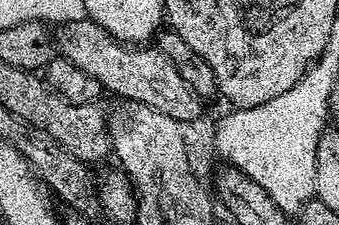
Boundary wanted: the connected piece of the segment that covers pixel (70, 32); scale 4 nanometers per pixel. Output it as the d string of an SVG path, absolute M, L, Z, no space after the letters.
M71 17L60 23L63 24L53 31L56 52L62 58L73 61L73 65L77 65L77 69L85 69L85 73L89 73L89 77L93 77L99 82L100 88L107 90L108 87L113 94L119 95L115 97L149 105L153 109L173 117L180 125L188 125L187 123L193 122L202 113L203 107L205 107L204 100L200 99L197 93L193 93L189 89L189 85L185 85L181 73L177 73L177 65L173 65L173 61L167 53L159 50L158 46L120 43L105 28L86 17Z

